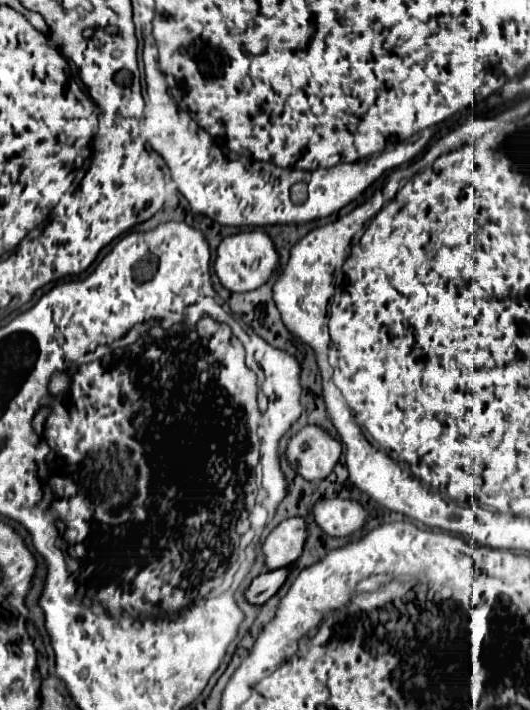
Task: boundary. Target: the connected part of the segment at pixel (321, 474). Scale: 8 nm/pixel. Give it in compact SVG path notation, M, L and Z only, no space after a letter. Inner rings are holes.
M305 426L295 434L287 446L287 458L297 466L305 480L327 478L341 456L341 442L337 442L321 426Z

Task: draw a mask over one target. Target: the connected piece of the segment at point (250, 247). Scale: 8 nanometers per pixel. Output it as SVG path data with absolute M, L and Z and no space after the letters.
M247 230L247 232L237 232L233 236L227 236L219 244L215 272L227 290L249 292L249 290L257 290L259 286L263 286L271 278L277 264L279 264L279 254L275 250L273 240L261 230Z

